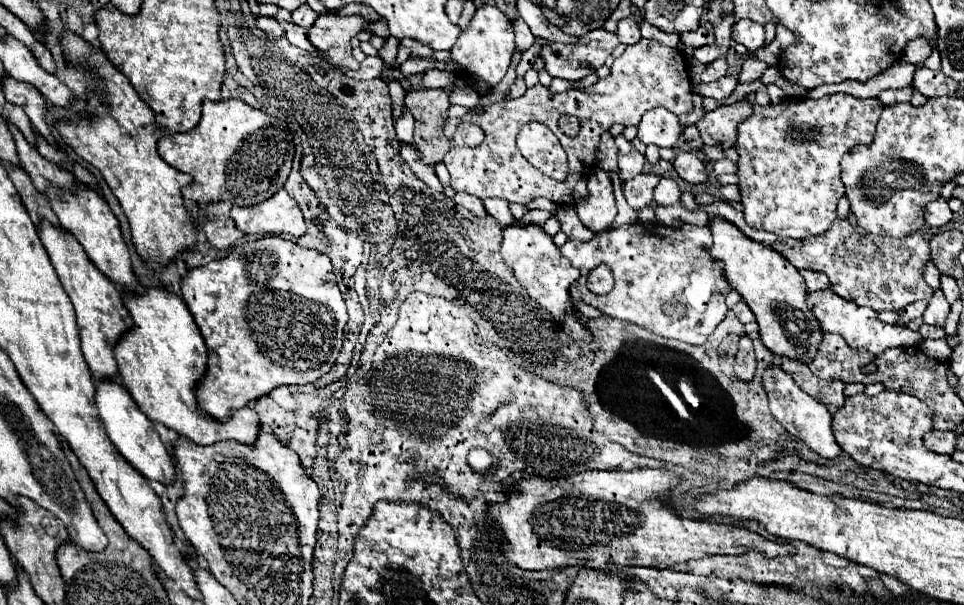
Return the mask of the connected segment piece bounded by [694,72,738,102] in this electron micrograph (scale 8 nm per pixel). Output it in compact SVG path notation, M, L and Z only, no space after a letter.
M734 72L734 74L726 74L722 80L716 80L712 84L700 84L694 90L700 92L702 96L714 98L716 102L722 102L722 100L726 100L734 92L736 86L738 86L738 74Z

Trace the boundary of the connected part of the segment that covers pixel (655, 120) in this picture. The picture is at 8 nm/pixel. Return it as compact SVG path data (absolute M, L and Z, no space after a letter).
M664 108L648 110L638 124L638 138L646 146L656 144L658 148L674 148L680 138L680 132L682 126L678 122L678 116Z

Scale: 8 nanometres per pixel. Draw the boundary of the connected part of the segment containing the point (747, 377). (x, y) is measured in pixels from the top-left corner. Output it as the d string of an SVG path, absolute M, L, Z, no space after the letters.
M744 336L744 338L740 338L740 344L738 344L734 374L742 382L752 382L754 372L756 372L756 356L752 350L752 340L748 336Z

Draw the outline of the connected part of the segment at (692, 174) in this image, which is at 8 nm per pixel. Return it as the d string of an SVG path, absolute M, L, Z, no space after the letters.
M680 152L676 156L676 160L674 160L674 170L686 182L702 184L702 182L708 180L706 166L704 166L704 162L694 152Z

